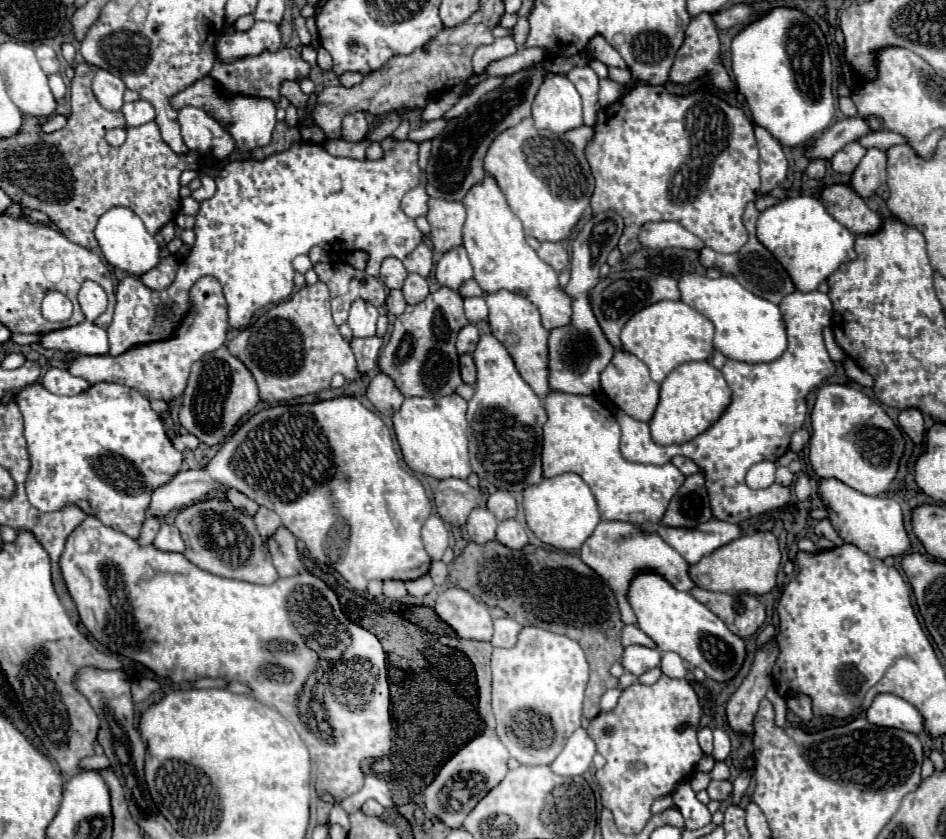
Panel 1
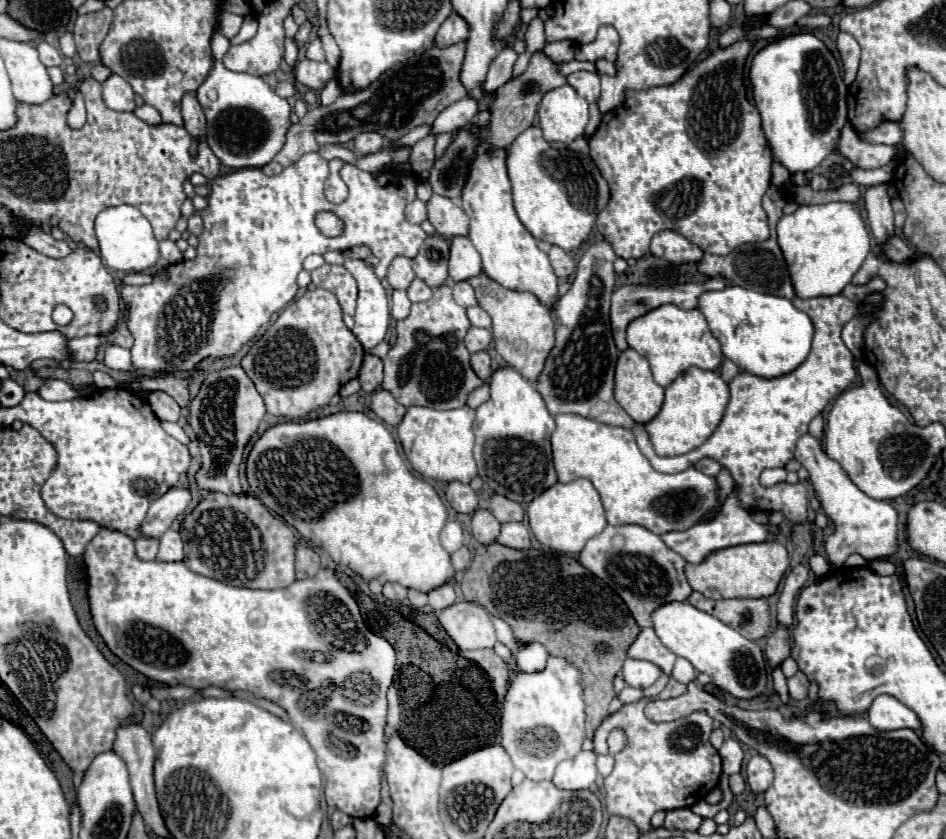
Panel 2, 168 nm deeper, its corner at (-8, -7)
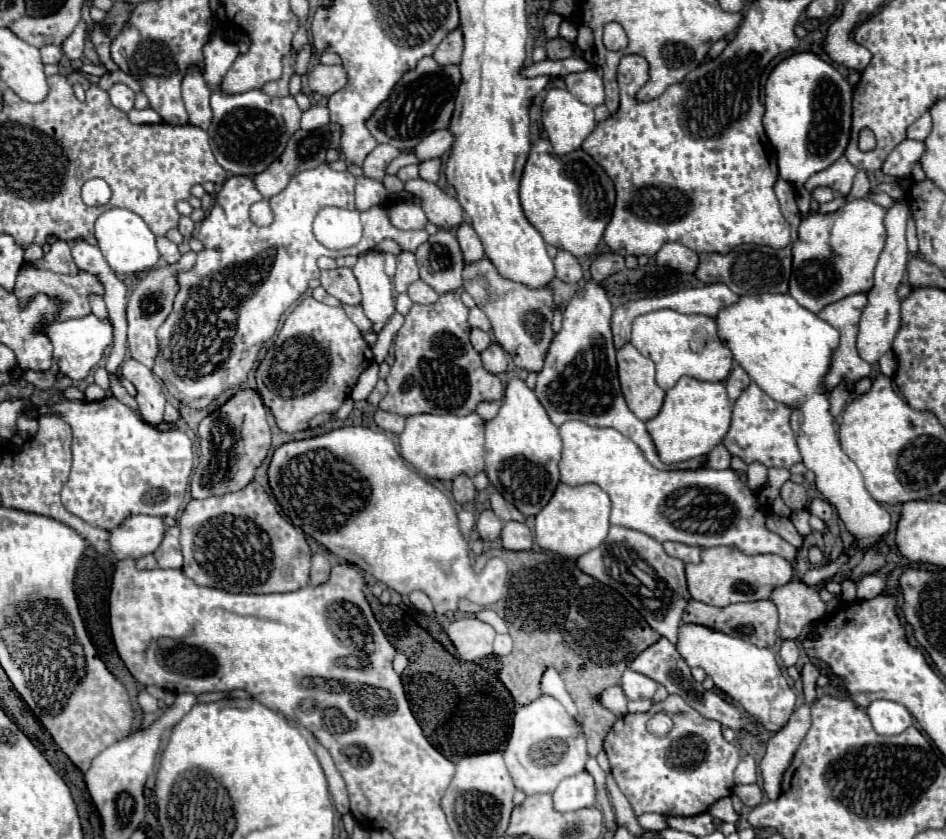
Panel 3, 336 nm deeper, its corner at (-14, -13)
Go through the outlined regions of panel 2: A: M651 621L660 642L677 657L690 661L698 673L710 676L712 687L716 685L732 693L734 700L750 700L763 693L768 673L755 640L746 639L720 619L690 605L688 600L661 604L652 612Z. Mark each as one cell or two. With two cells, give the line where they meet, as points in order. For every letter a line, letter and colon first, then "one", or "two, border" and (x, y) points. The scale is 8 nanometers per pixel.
A: one

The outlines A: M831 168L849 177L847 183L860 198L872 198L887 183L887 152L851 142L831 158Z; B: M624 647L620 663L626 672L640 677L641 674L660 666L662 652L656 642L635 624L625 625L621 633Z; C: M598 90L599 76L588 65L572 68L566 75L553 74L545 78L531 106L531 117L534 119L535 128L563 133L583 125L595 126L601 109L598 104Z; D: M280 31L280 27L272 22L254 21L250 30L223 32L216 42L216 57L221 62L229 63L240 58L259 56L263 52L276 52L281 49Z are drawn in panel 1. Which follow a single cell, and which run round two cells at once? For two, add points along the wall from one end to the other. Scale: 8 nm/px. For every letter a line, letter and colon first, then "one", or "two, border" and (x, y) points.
A: two, border (867, 149), (858, 163), (850, 176)
B: two, border (624, 647), (631, 644), (639, 644), (657, 649)
C: two, border (565, 75), (581, 99), (582, 121), (584, 124)
D: one

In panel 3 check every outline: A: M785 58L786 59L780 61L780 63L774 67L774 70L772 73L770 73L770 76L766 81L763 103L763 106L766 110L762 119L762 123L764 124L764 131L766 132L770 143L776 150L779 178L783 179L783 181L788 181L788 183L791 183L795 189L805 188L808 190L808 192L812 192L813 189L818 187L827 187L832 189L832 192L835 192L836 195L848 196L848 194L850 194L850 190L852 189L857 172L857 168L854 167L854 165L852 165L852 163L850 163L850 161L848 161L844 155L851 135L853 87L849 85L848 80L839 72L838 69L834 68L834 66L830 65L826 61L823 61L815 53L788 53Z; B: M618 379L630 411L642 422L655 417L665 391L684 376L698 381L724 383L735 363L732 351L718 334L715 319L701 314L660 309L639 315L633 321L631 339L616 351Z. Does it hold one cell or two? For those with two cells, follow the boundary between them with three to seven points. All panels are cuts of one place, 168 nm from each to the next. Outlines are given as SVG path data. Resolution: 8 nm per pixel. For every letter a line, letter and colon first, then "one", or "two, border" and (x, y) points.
A: two, border (843, 155), (822, 170), (815, 172), (804, 183), (803, 187)
B: two, border (629, 342), (653, 362), (654, 380), (664, 391)

